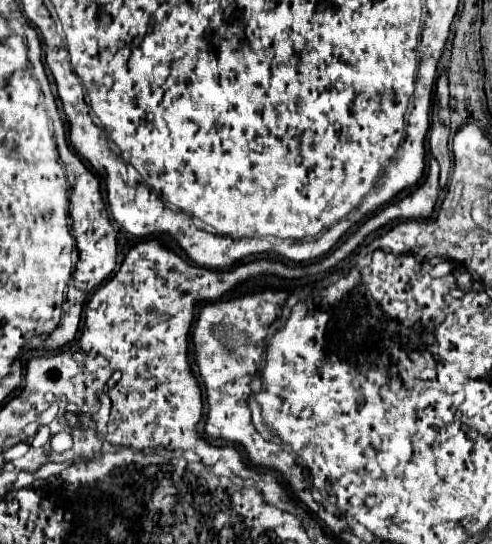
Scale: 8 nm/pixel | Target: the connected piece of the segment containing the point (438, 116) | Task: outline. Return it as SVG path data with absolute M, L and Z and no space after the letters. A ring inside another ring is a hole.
M446 75L438 79L436 97L432 107L430 121L430 153L440 165L440 189L446 185L448 169L450 169L450 153L448 153L448 137L450 137L450 107L448 107L448 83Z

